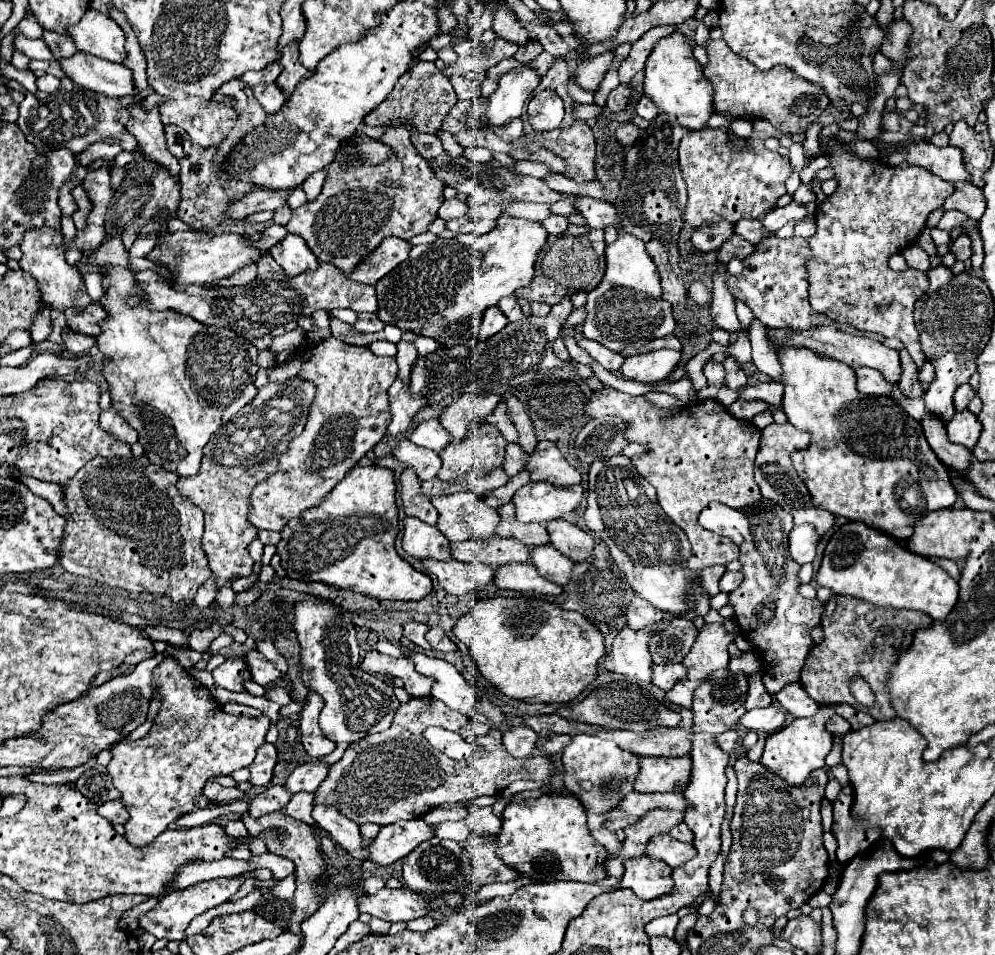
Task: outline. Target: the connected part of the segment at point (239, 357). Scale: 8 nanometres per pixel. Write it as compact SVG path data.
M104 240L90 258L92 264L112 266L104 276L106 296L102 300L102 306L110 316L102 322L102 334L98 336L98 348L108 358L108 364L104 366L104 378L110 384L108 390L112 394L114 406L138 432L138 442L144 446L148 460L176 472L178 476L196 476L200 472L202 450L210 436L240 408L244 408L258 392L252 384L258 372L258 350L246 338L236 336L228 328L216 330L214 326L200 324L188 316L180 316L178 312L152 312L146 304L128 308L126 298L136 294L136 280L132 280L128 258L130 254L120 248L120 240Z

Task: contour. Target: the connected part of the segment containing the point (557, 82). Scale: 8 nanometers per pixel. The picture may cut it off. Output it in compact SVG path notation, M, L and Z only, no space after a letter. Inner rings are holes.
M557 57L548 73L542 78L538 88L532 93L532 97L542 90L554 90L563 100L565 106L565 118L560 126L572 124L575 121L573 117L572 100L567 95L567 88L570 80L565 57Z

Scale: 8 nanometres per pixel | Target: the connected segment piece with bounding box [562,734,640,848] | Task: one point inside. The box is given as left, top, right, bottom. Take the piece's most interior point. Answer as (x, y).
(599, 774)

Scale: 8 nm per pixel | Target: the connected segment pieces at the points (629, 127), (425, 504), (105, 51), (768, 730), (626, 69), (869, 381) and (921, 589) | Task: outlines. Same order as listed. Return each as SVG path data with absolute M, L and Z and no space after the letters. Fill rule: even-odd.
M624 122L624 124L620 124L620 128L616 130L616 138L618 138L618 142L620 142L624 148L630 148L630 146L636 142L638 136L640 136L640 128L638 128L636 124L632 124L632 122Z
M406 468L400 476L400 496L402 496L402 506L406 516L414 516L420 518L426 524L436 524L438 520L438 512L436 508L430 504L430 500L422 494L420 488L420 480L416 476L416 472L412 468Z
M88 8L82 20L66 28L78 50L110 62L124 60L124 32L96 8Z
M776 706L750 710L740 718L740 726L744 730L764 732L764 734L772 734L772 732L776 732L776 728L780 730L784 726L784 722L786 722L786 714L782 710L778 710Z
M652 28L652 30L648 30L638 42L634 42L628 58L626 58L626 60L620 64L620 68L618 68L620 82L622 82L622 84L628 84L628 82L644 68L646 58L650 56L656 40L660 40L660 38L664 38L664 36L672 34L672 32L674 32L674 28Z
M856 368L856 388L864 394L888 394L894 386L884 380L884 376L872 368Z
M860 522L840 526L830 538L816 582L836 594L862 598L876 606L920 610L932 620L944 620L958 600L958 584L946 570Z

